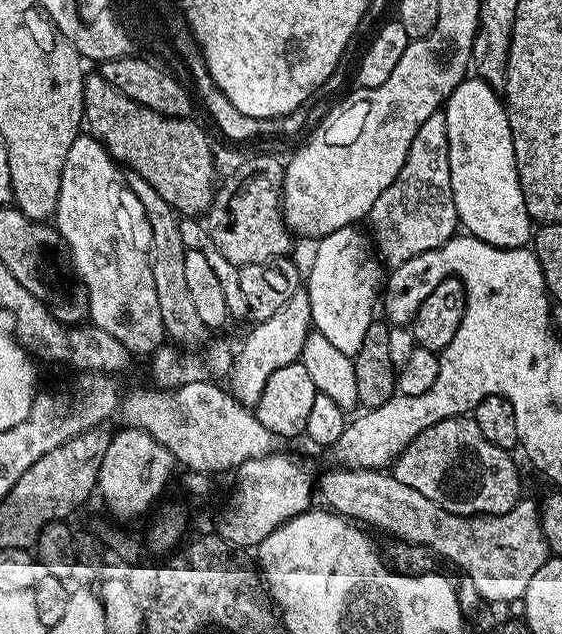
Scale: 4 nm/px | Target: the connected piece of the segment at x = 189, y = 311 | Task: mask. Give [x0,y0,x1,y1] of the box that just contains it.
[126,172,209,347]

